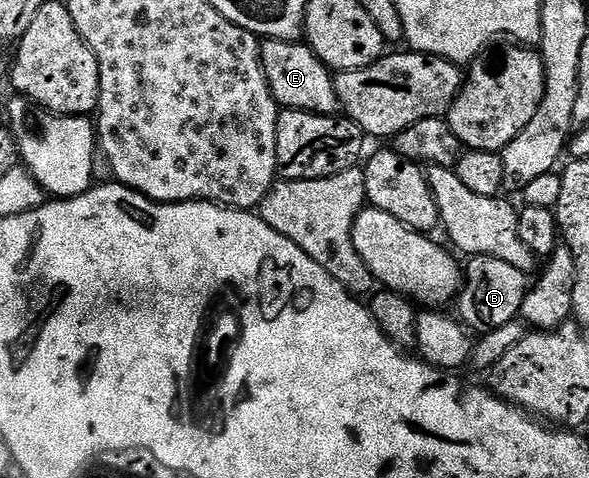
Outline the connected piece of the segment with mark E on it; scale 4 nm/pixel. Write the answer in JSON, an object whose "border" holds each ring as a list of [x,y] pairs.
{"border":[[[265,39],[261,43],[261,64],[278,108],[310,111],[313,115],[337,115],[341,111],[334,76],[304,42]]]}

